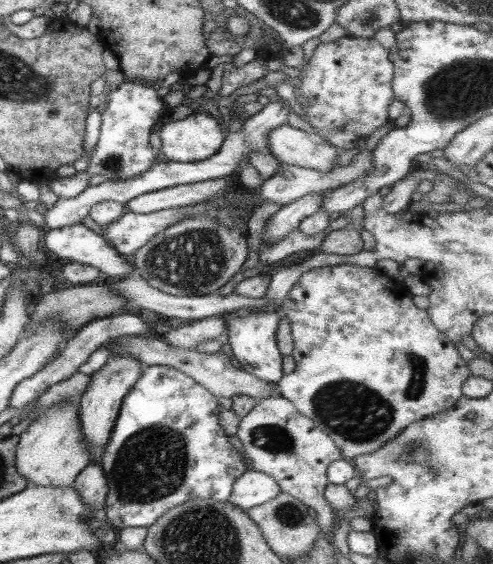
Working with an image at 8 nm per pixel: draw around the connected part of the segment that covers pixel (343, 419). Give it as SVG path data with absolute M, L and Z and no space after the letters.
M345 262L339 265L317 267L299 278L295 286L289 291L283 301L282 312L290 321L293 351L292 356L296 367L293 372L285 374L277 383L280 395L295 404L297 411L309 417L320 427L331 440L341 449L343 458L350 460L358 455L365 455L379 450L387 441L399 435L404 427L414 421L429 417L430 415L445 411L462 396L462 383L471 375L466 361L459 355L456 345L443 335L430 320L428 310L421 310L413 303L412 294L403 283L387 277L377 267L368 268Z

